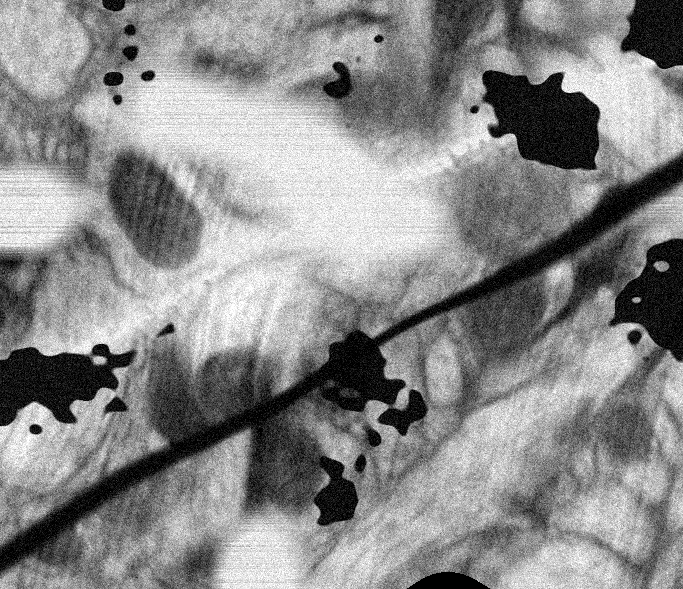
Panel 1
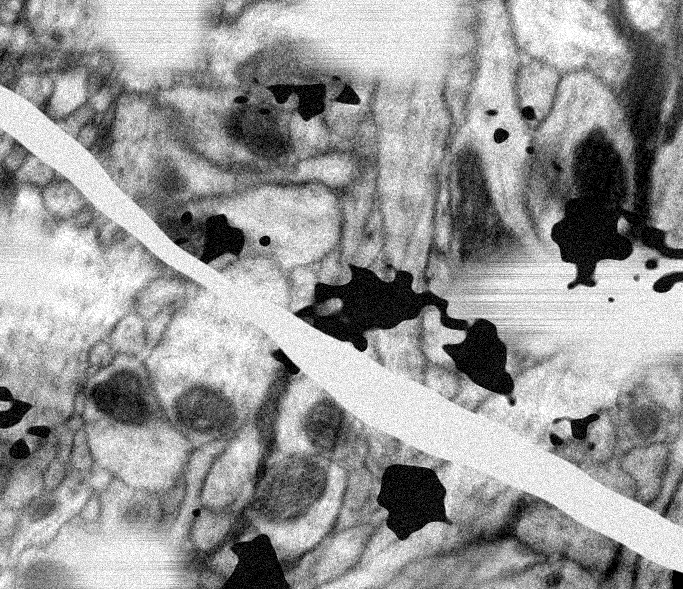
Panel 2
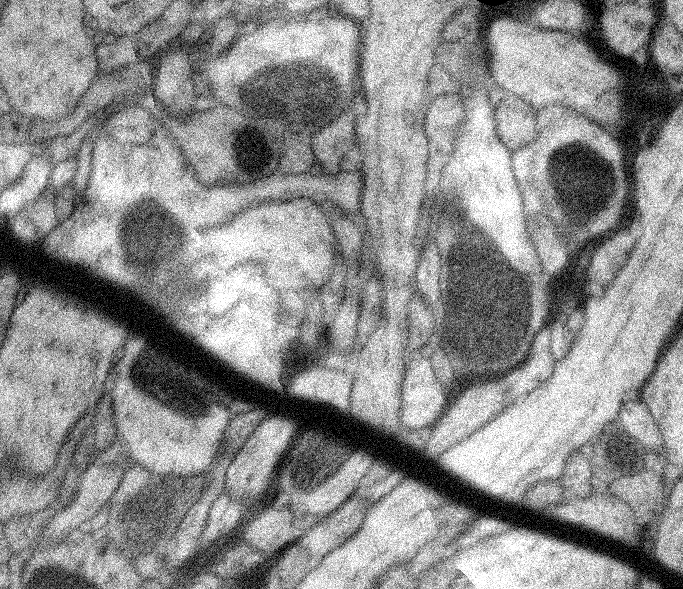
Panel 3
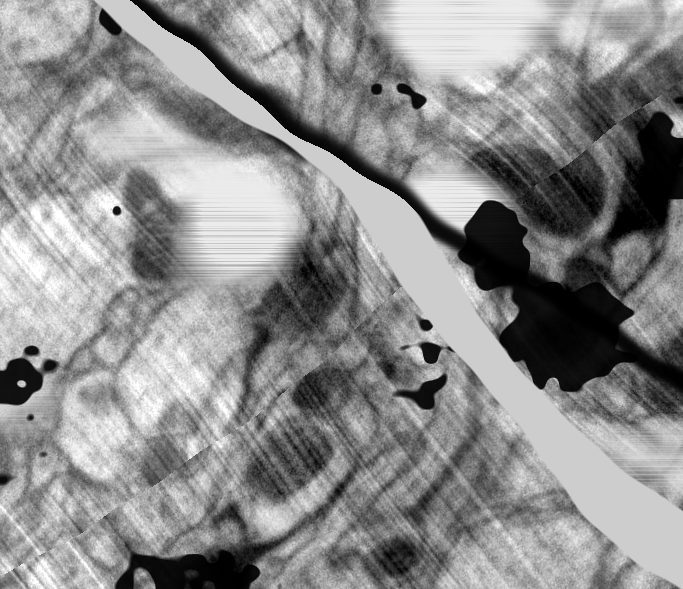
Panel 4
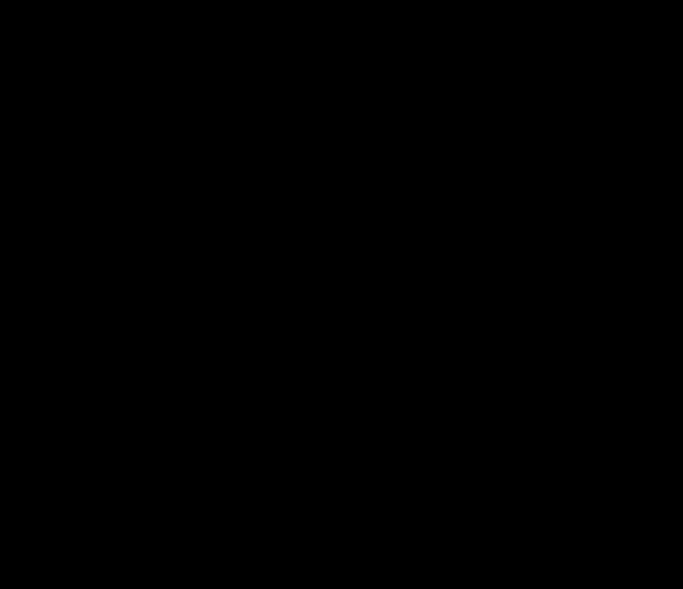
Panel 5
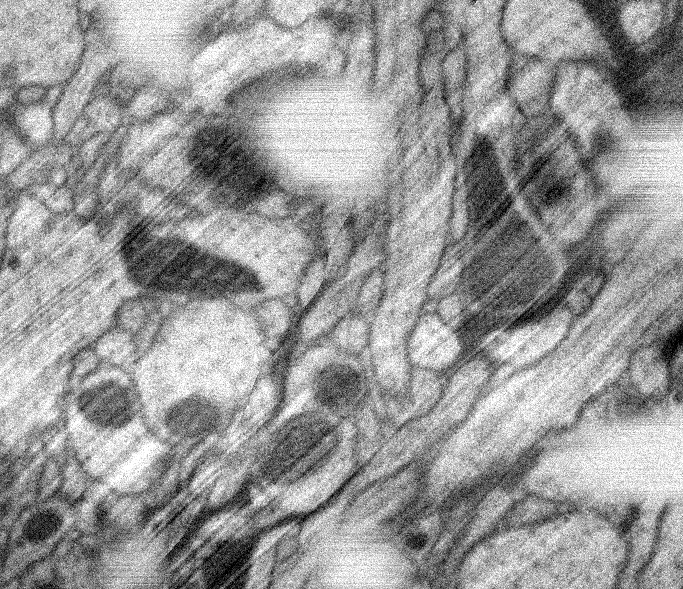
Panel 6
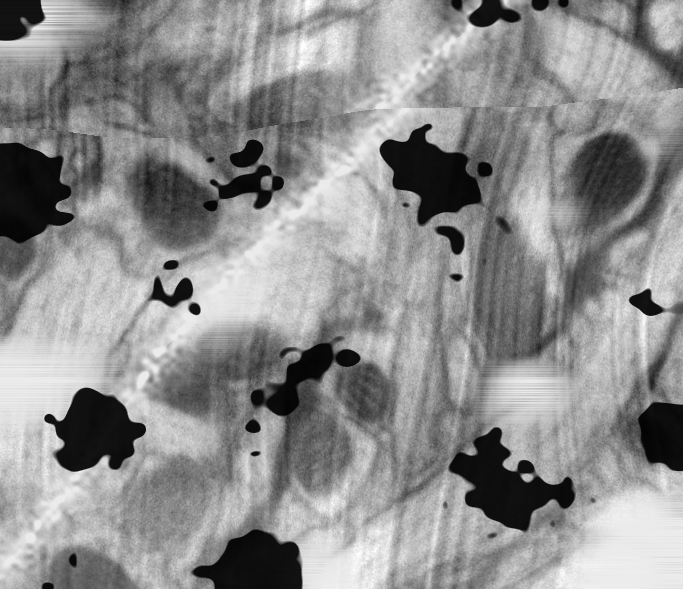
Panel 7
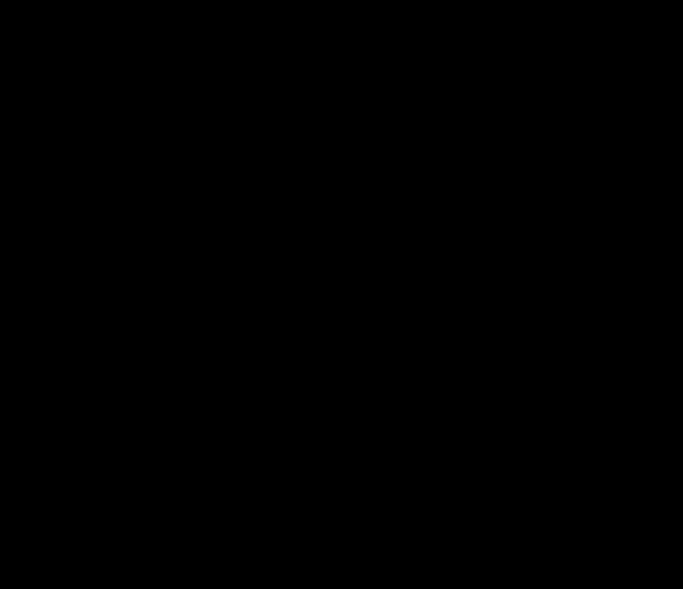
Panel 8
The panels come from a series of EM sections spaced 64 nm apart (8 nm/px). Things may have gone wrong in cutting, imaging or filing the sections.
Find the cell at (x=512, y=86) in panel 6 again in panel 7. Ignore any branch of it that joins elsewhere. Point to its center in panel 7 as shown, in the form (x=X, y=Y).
(x=574, y=110)

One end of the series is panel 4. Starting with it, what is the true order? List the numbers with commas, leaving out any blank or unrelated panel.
4, 6, 2, 3, 7, 1

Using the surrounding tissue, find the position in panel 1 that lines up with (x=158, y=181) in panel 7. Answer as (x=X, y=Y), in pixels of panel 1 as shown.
(x=142, y=185)

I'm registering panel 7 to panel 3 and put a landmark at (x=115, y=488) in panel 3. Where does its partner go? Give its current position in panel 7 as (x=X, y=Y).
(x=131, y=476)

